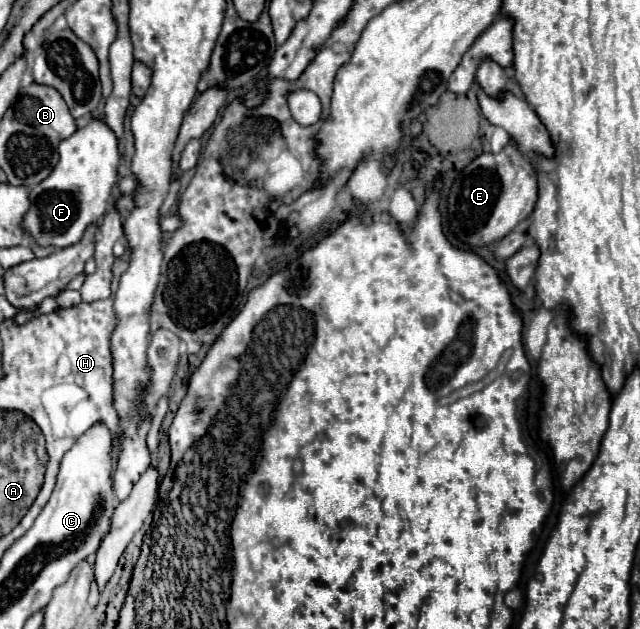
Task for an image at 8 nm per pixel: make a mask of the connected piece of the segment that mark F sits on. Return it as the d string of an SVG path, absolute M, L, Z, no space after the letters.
M92 117L84 127L78 127L72 137L60 143L60 161L52 169L52 173L42 183L38 183L34 189L30 189L32 207L24 217L26 233L30 233L40 245L56 245L58 249L78 243L86 227L92 221L100 221L100 217L106 213L106 197L110 199L112 189L118 181L120 159L122 159L122 153L118 149L118 137L102 119Z

